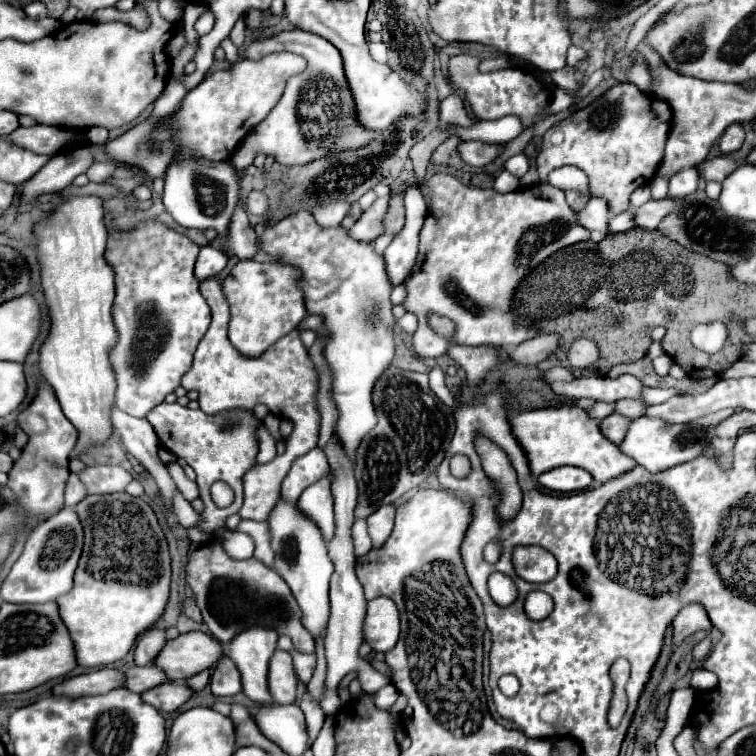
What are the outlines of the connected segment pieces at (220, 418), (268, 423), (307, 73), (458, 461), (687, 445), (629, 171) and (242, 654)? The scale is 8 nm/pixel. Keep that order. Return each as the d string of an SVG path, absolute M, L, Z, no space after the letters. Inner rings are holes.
M163 402L163 404L155 406L145 418L151 422L161 446L165 450L173 452L177 458L183 458L197 474L199 496L205 502L205 512L203 512L205 522L199 524L199 528L203 532L211 534L215 528L225 526L225 518L239 512L239 508L241 508L243 474L255 466L255 456L259 450L255 432L259 426L259 418L251 410L225 410L221 414L209 416L203 410L183 408L177 402L175 404ZM201 442L203 442L203 462L201 462ZM217 480L227 482L235 492L235 500L229 508L217 508L209 496L209 488Z
M267 414L267 418L263 420L265 428L273 434L273 438L275 438L277 442L285 442L285 438L283 438L283 436L281 436L281 432L279 432L279 422L281 422L281 418L277 418L275 414Z
M287 30L269 38L253 40L243 56L247 60L261 60L271 52L295 52L307 60L307 68L301 74L295 74L287 80L285 90L277 106L269 112L269 116L255 126L245 142L241 142L239 150L233 154L231 162L237 168L247 168L253 164L253 158L263 152L267 156L275 156L275 160L283 166L309 164L325 154L337 154L341 150L355 150L355 146L365 146L365 142L373 140L373 130L365 130L357 122L357 112L353 104L353 96L345 82L343 60L339 50L327 42L325 38L303 32L303 30Z
M453 456L451 458L451 474L457 478L463 478L465 474L469 474L469 458Z
M725 408L725 410L719 410L717 414L695 418L689 424L669 424L661 418L641 416L631 422L629 432L619 448L621 452L629 454L637 464L645 466L649 472L661 472L661 470L667 470L669 466L677 466L681 462L689 462L701 456L711 446L711 442L717 438L717 432L715 432L717 424L729 418L733 412L735 412L733 408Z
M613 86L591 106L573 112L567 120L545 132L543 150L535 160L539 182L547 182L547 174L551 170L573 164L589 176L591 194L607 198L611 212L619 214L621 210L629 208L629 194L635 188L649 184L651 178L655 176L663 160L669 128L671 128L671 108L665 108L665 102L639 102L639 90L627 90L627 86Z
M253 626L235 636L225 646L225 654L241 670L243 692L247 694L249 700L261 706L275 704L267 686L269 660L275 652L275 644L277 644L277 634L273 634L273 630Z

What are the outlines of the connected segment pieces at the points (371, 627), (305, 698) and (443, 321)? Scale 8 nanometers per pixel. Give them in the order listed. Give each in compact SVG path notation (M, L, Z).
M381 596L367 602L363 634L375 652L387 652L397 644L399 612L391 598Z
M307 690L303 692L301 696L301 702L299 702L299 708L303 710L305 718L307 718L307 726L309 726L309 736L315 738L323 726L323 720L325 720L325 712L321 710L319 702L315 702L311 698L311 694L307 694Z
M429 314L429 326L435 334L439 334L443 338L451 338L453 330L455 330L455 324L449 318L439 316L439 314Z

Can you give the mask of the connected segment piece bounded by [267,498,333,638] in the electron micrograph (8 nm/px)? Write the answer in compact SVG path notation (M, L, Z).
M281 498L269 512L267 522L271 548L275 552L275 570L289 584L297 604L303 610L303 626L317 638L327 628L329 620L329 580L333 574L333 562L327 556L327 544L321 530L297 508L297 504Z

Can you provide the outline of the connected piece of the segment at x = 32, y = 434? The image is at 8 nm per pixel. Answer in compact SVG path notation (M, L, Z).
M47 384L39 386L39 394L31 406L19 414L19 426L29 436L29 444L9 470L7 486L17 494L27 514L37 514L41 518L53 516L63 506L63 488L69 478L69 452L77 444L77 430L65 418L53 390Z

